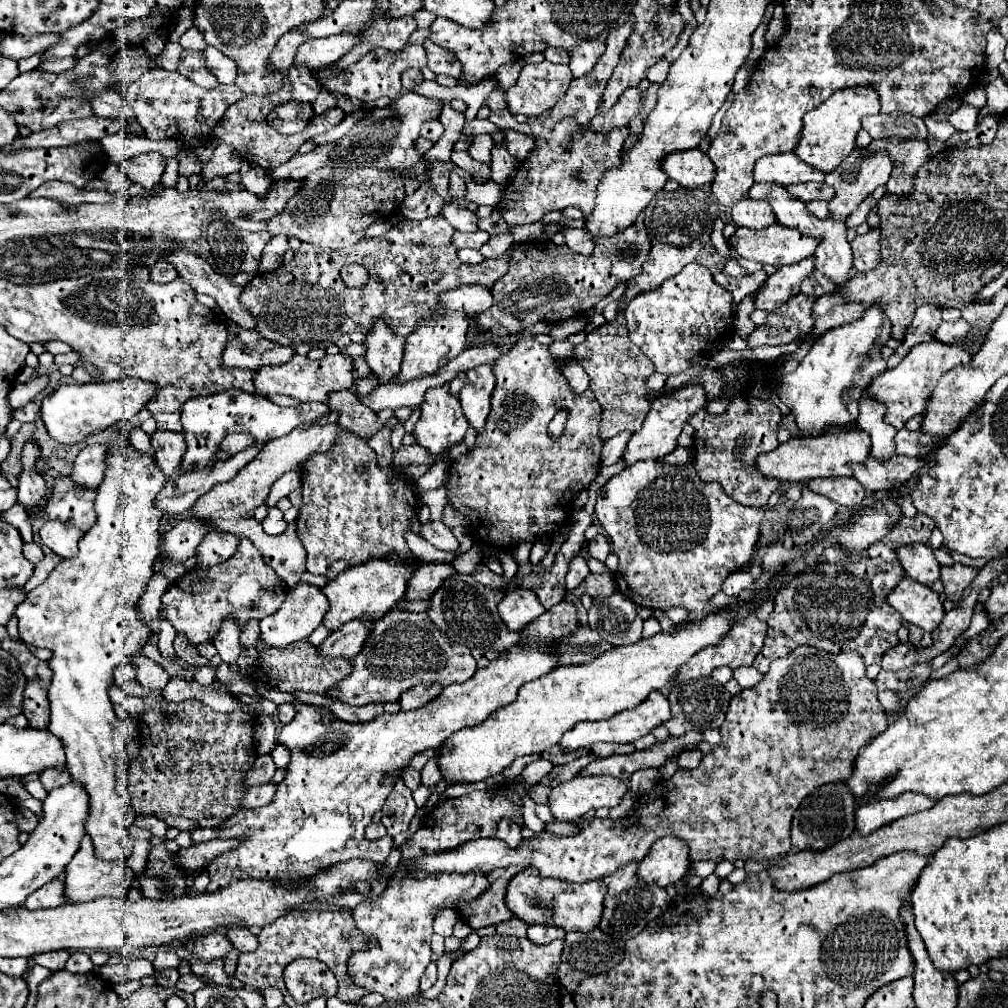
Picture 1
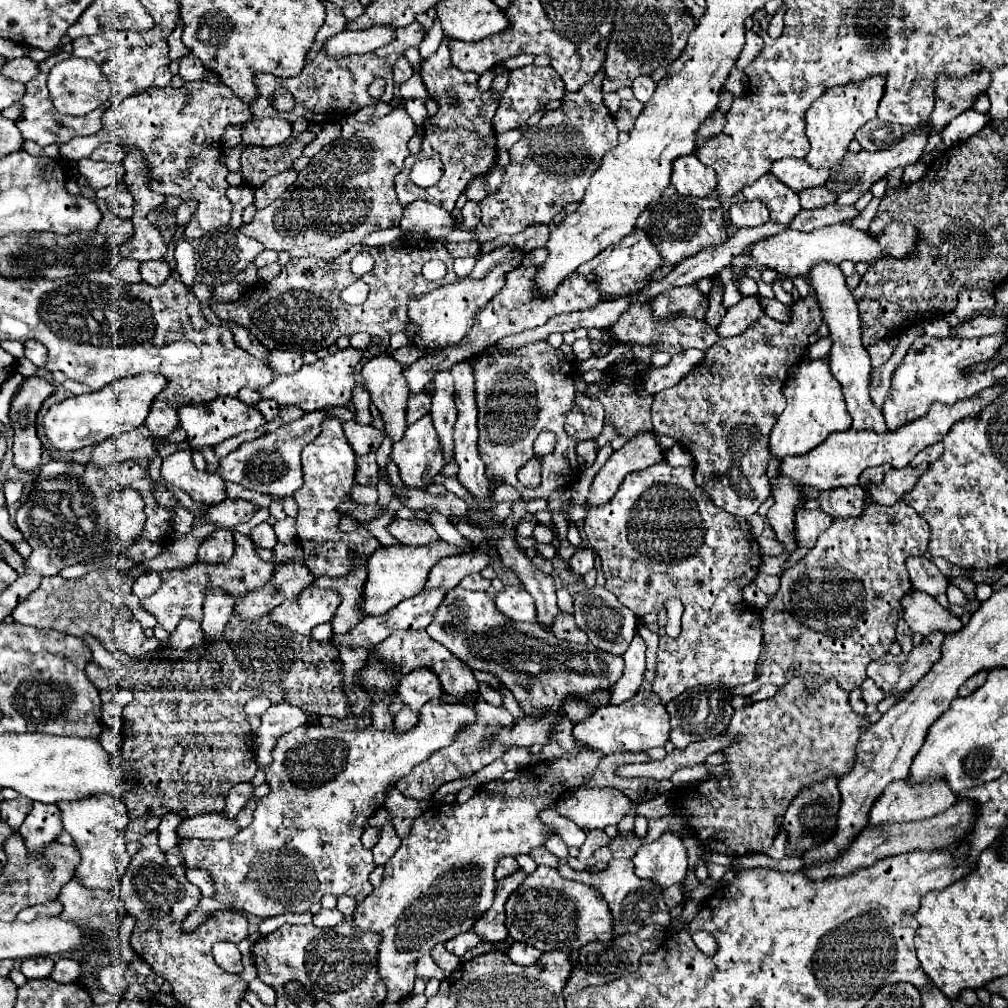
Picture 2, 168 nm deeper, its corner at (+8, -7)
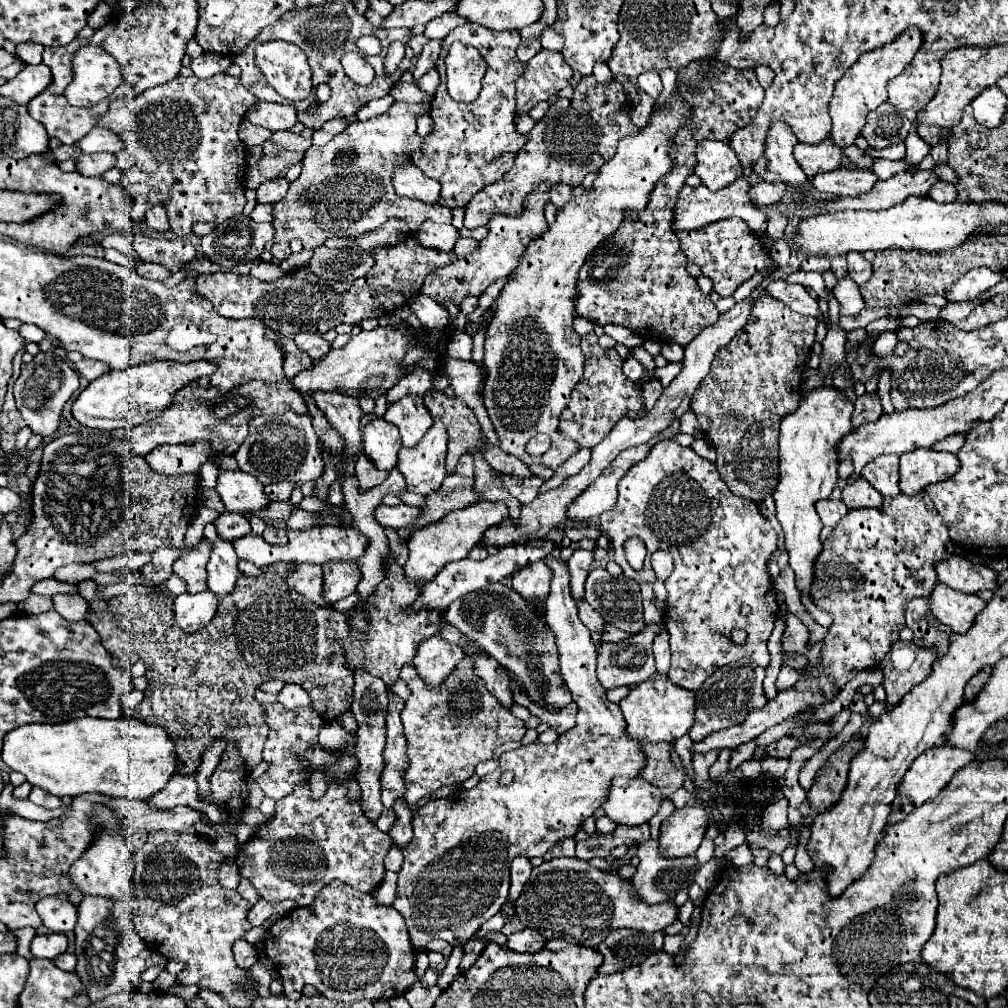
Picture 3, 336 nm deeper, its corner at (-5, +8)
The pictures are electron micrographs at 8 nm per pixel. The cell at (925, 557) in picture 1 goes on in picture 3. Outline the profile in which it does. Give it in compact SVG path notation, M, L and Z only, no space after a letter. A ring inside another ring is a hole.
M950 555L946 559L934 561L934 571L938 581L964 593L976 593L980 589L996 587L996 571L986 565L972 563L960 555Z

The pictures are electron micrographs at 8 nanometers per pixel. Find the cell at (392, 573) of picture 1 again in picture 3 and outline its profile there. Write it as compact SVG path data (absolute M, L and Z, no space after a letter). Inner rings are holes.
M478 501L478 503L470 505L468 509L452 511L436 523L414 529L410 533L410 537L406 539L410 555L408 555L408 561L402 565L404 577L414 581L418 587L422 587L422 583L434 579L434 573L438 573L438 569L442 569L442 565L464 559L470 553L470 549L482 539L482 533L488 527L502 523L504 519L506 519L506 505L486 505L486 501Z

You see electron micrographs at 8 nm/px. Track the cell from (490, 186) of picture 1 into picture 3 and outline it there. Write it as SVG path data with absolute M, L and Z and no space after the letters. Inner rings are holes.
M460 25L442 41L442 53L436 61L436 69L440 73L440 87L434 93L434 101L430 103L430 115L434 119L432 133L424 139L424 145L418 153L412 153L412 163L428 177L434 177L442 185L440 205L444 207L464 207L474 193L500 181L506 171L510 171L516 151L526 143L526 137L516 133L516 97L514 97L514 81L522 75L524 65L516 61L516 47L520 43L518 31L510 33L490 33L490 29L482 29L482 25ZM454 41L472 43L480 55L484 57L488 69L482 79L482 91L474 103L458 103L446 91L444 77L444 59Z

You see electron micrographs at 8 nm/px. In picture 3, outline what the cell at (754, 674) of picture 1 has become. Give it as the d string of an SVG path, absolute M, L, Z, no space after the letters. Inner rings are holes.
M782 665L780 675L778 675L778 679L776 679L776 689L778 689L778 691L790 689L790 687L796 685L798 679L800 679L800 673L798 673L798 671L794 671L794 669L788 667L788 665Z

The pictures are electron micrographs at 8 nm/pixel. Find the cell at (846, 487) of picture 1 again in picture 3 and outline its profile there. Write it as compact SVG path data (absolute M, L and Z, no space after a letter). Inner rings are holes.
M858 477L850 481L842 489L842 501L846 503L848 509L862 509L862 507L878 507L882 503L882 495L864 479Z

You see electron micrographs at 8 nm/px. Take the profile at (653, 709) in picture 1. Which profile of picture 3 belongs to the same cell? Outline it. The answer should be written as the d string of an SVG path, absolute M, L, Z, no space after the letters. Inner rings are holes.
M656 673L656 677L632 687L630 693L618 705L626 721L626 735L640 743L674 743L678 737L686 735L688 729L694 725L694 693L674 685L668 675Z

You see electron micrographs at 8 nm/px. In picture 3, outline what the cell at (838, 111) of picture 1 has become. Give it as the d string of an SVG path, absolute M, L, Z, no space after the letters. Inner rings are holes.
M910 27L906 29L894 43L884 45L872 53L864 53L846 73L844 77L836 83L832 101L830 101L830 117L832 117L832 133L830 139L836 147L844 149L848 145L854 143L854 139L860 135L862 125L866 115L876 109L878 105L888 101L888 91L886 85L890 79L898 77L912 61L912 57L916 55L918 47L922 45L922 35L918 29Z

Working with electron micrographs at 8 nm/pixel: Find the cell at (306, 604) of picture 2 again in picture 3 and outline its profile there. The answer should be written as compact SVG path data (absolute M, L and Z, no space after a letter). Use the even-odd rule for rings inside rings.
M338 561L338 563L326 563L324 567L324 601L328 605L334 605L336 601L352 595L356 591L356 585L360 581L358 567L354 561Z

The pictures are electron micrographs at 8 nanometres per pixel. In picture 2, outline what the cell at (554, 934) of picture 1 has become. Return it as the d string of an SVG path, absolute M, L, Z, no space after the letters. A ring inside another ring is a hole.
M513 942L507 950L507 956L509 960L513 960L513 964L519 964L519 966L529 966L529 964L535 964L537 958L541 956L541 952L529 944L517 944Z

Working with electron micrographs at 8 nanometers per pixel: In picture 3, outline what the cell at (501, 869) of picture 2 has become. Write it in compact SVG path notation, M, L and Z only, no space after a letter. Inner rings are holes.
M514 857L512 861L512 867L510 867L510 873L512 873L512 883L510 883L510 901L516 901L524 883L528 881L530 877L530 871L532 871L532 865L530 865L530 859L528 857Z

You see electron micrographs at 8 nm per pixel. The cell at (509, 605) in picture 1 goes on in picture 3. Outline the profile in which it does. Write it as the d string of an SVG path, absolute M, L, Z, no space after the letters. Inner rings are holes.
M542 561L522 567L512 575L512 589L526 597L526 601L544 601L550 593L550 569Z

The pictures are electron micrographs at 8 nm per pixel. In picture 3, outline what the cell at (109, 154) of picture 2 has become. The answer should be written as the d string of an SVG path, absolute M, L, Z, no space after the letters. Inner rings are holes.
M94 127L76 145L78 145L78 149L82 153L98 153L98 151L118 153L118 151L124 151L126 149L122 137L118 137L118 133L114 133L110 129L104 129L104 127Z

